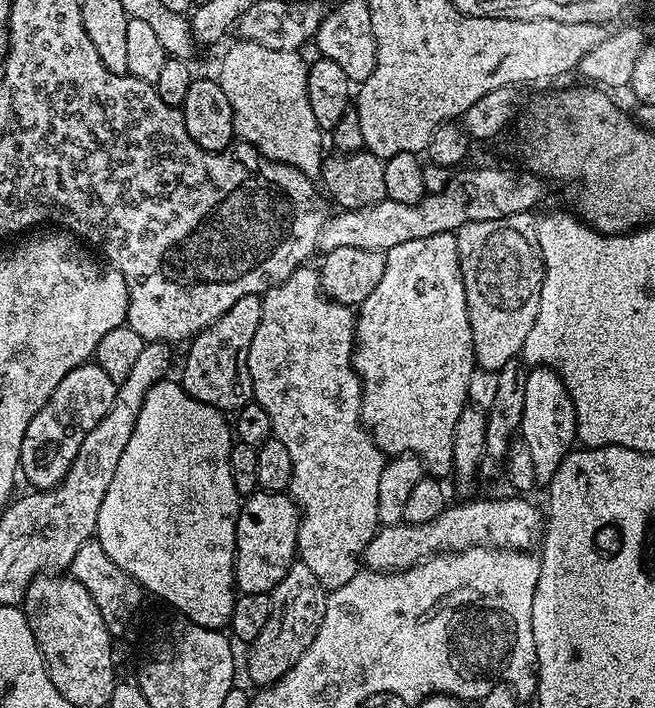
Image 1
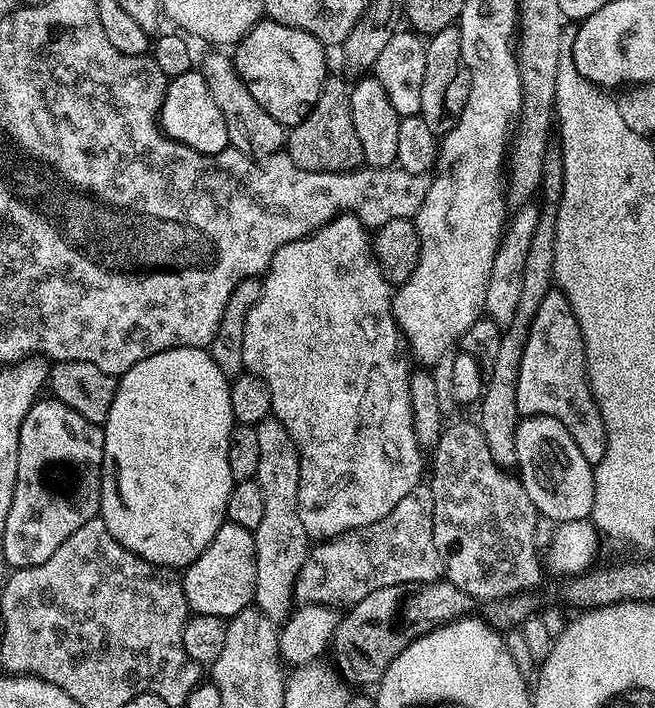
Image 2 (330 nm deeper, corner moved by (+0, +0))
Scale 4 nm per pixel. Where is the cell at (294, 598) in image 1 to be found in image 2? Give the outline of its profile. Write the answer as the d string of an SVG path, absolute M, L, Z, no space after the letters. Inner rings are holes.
M275 418L255 425L258 434L258 470L256 485L262 490L262 522L254 530L256 538L255 607L262 609L274 622L288 619L294 608L296 579L310 551L310 537L298 518L298 482L300 454L286 426Z

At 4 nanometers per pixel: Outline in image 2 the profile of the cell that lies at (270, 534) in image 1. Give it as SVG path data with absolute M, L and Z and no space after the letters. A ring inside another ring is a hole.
M225 523L214 542L182 572L186 602L195 615L231 618L253 603L256 594L256 538L253 529Z

